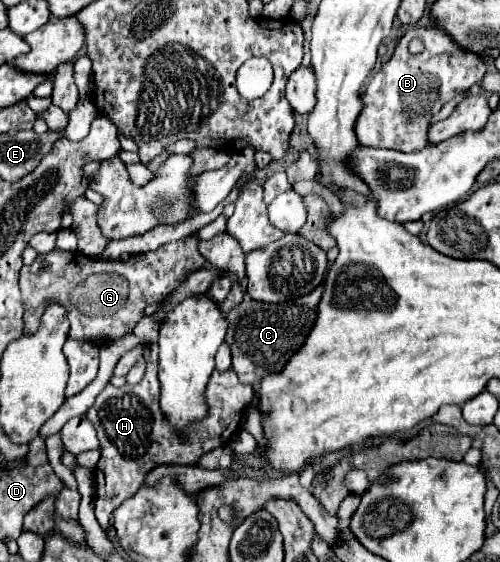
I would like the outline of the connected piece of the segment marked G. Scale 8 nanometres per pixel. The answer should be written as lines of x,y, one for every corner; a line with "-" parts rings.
182,238
178,242
170,242
160,246
154,252
136,254
128,260
102,260
102,258
90,258
80,252
62,252
52,250
50,254
40,254
34,264
22,266
20,270
20,290
24,300
24,334
34,334
40,328
40,316
46,312
48,302
58,302
68,310
70,320
70,332
68,338
76,340
90,340
90,342
116,342
130,334
134,326
140,322
142,312
148,304
158,304
162,298
166,298
180,282
184,282
184,276
188,272
194,272
196,268
206,266
204,258
196,250
198,238

